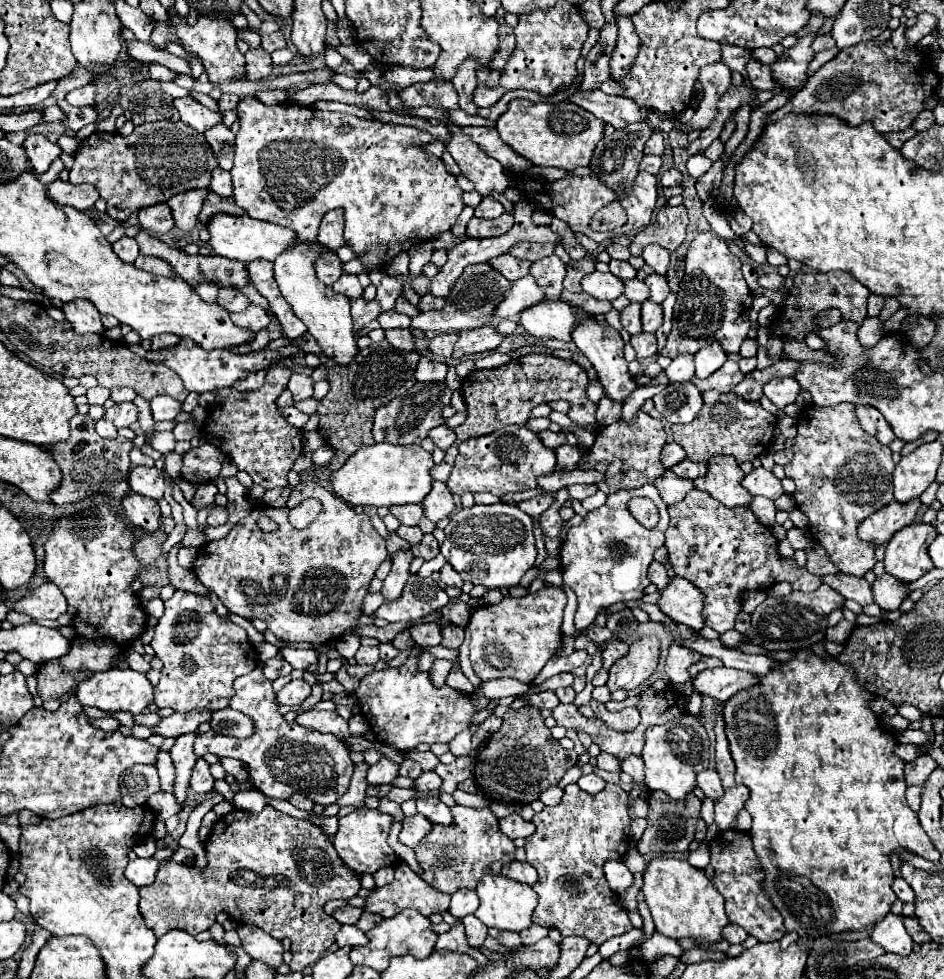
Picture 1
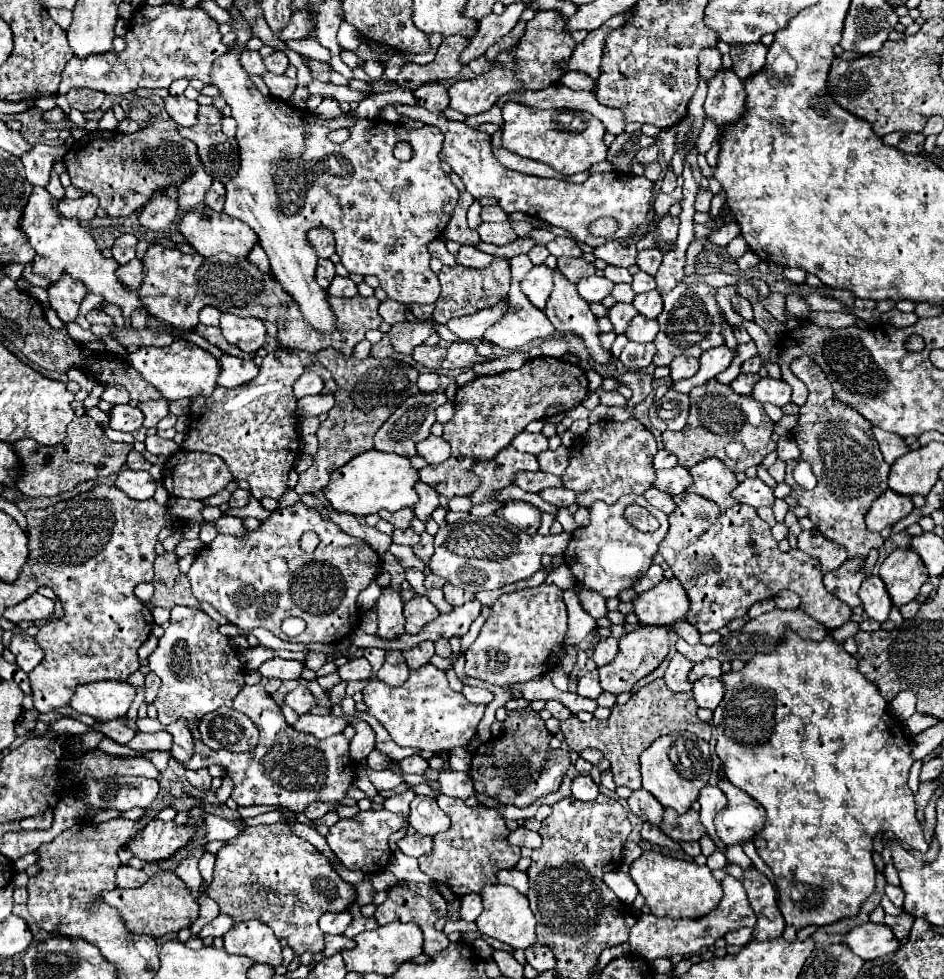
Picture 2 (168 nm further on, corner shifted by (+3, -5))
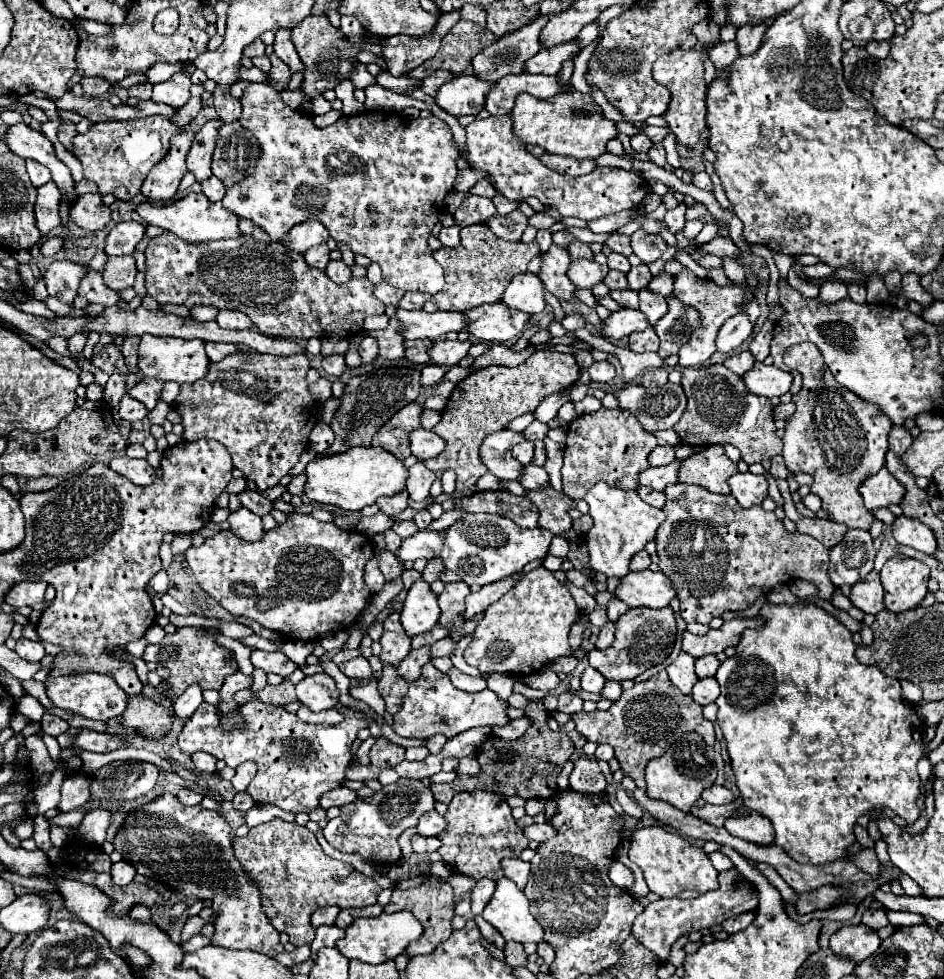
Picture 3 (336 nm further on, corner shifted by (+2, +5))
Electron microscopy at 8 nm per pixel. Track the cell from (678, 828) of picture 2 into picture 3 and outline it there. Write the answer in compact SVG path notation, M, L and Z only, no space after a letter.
M735 802L725 804L725 806L711 806L711 804L707 804L707 806L703 806L703 808L695 806L695 808L693 808L693 814L699 816L701 820L705 820L705 822L717 826L717 828L721 828L727 818L731 818L731 816L737 814L737 810L739 810L739 806L737 806Z

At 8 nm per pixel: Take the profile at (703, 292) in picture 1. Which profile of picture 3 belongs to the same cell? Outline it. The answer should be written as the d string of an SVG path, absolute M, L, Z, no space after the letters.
M671 296L667 298L669 302L669 312L653 326L657 332L661 344L659 344L659 356L667 358L671 354L677 354L679 348L689 342L689 334L693 332L693 326L697 326L697 314L693 310L685 310L679 300L673 300Z

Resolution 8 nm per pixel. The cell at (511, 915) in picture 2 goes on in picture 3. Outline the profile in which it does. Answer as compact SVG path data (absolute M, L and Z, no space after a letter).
M501 878L497 882L497 890L483 910L483 918L495 926L505 940L521 944L543 942L543 928L531 916L529 900L515 882L509 882L509 878Z

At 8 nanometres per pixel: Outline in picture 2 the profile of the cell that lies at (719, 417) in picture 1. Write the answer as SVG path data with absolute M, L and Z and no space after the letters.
M716 380L690 390L690 418L680 432L664 432L664 448L678 456L678 464L692 468L706 458L722 460L732 472L744 472L750 466L762 464L762 460L776 450L776 442L770 438L774 422L764 412L762 404L752 396L740 396Z

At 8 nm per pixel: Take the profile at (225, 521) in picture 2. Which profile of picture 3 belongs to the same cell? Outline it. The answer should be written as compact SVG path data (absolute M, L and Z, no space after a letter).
M239 508L237 512L231 512L229 524L231 524L231 532L245 542L257 542L265 534L261 518L257 514L245 510L245 508Z

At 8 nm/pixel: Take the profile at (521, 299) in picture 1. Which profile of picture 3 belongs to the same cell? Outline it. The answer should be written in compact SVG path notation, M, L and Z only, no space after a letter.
M397 308L395 318L401 322L401 336L407 340L427 338L439 340L447 332L461 332L461 312L425 312L425 310L403 310Z

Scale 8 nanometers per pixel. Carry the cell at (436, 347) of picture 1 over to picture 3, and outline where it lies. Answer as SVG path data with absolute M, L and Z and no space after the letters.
M405 340L405 358L413 364L427 364L429 354L427 348L431 346L429 340Z

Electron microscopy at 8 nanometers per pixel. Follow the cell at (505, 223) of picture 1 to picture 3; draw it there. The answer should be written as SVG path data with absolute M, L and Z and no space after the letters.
M515 210L513 214L507 214L507 216L495 214L493 218L489 218L487 226L497 238L515 242L515 240L521 240L523 230L527 228L527 216L521 210Z

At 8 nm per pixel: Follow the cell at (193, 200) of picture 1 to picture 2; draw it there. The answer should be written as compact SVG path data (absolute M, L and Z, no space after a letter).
M200 168L196 176L190 176L188 180L184 180L184 184L178 186L178 206L182 210L192 210L198 204L202 204L210 184L212 184L212 178L204 172L204 168Z

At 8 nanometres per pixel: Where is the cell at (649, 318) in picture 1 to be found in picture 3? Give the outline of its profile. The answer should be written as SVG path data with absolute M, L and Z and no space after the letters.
M623 308L619 312L611 312L611 316L607 320L603 320L601 326L601 336L603 338L613 338L613 340L621 340L633 332L641 332L645 330L649 324L645 322L645 314L641 316L639 310L629 310Z

